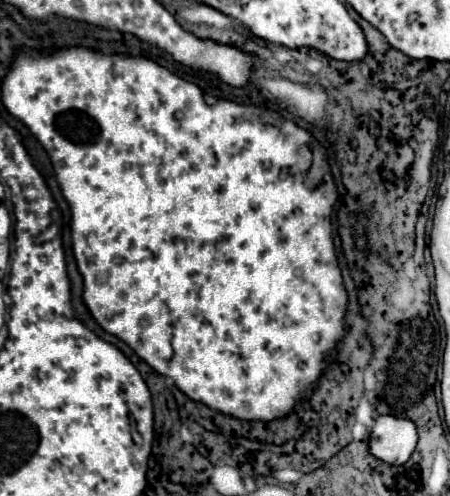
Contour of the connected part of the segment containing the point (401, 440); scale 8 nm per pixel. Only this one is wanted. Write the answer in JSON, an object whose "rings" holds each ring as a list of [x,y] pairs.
{"rings":[[[380,415],[370,433],[370,453],[390,465],[404,465],[416,449],[418,431],[410,419]]]}

